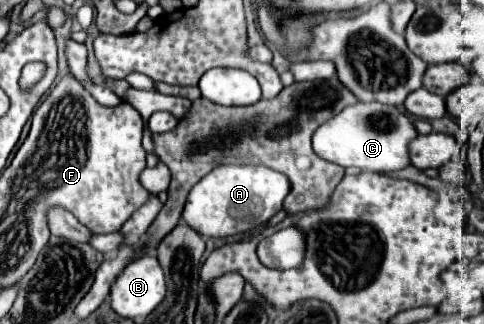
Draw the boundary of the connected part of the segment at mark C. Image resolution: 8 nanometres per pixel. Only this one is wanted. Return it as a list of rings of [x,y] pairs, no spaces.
[[[357,102],[347,110],[341,110],[331,122],[319,126],[313,134],[313,150],[327,162],[335,162],[343,168],[355,166],[365,172],[397,172],[411,164],[409,142],[419,134],[413,122],[397,110],[397,106],[381,102]]]

